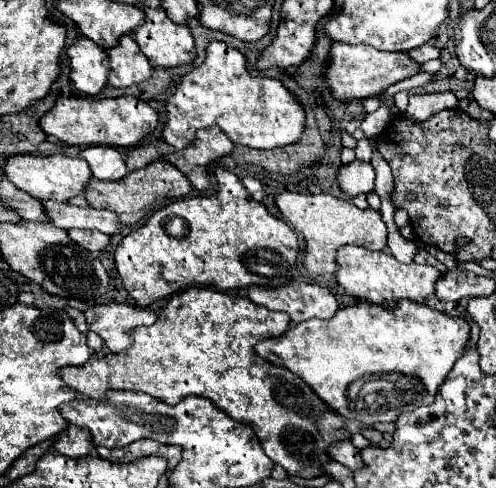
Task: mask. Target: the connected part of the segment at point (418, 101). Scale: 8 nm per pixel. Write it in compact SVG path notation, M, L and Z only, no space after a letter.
M450 91L430 93L430 95L410 95L410 103L408 103L404 115L408 115L408 119L424 121L424 119L430 119L432 115L436 115L438 111L456 109L456 107L458 107L458 99Z

